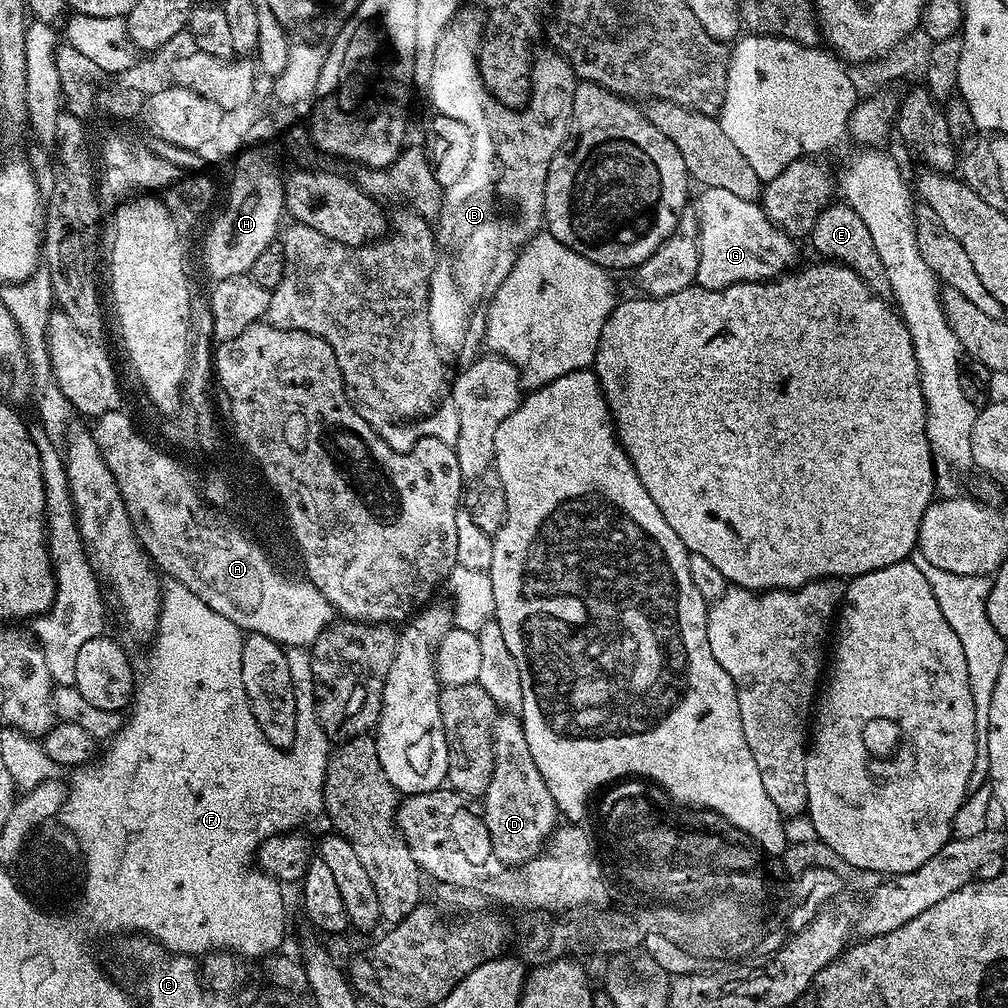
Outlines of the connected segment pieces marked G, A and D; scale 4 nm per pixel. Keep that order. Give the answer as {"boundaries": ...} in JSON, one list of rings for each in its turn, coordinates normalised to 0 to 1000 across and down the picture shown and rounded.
{"boundaries":[[[[699,186],[694,191],[694,199],[688,202],[692,216],[692,272],[690,282],[704,288],[716,288],[729,282],[739,282],[749,278],[769,278],[789,267],[790,242],[764,216],[751,199],[740,199],[724,192],[721,188]]],[[[123,407],[96,413],[92,421],[95,422],[90,422],[91,434],[97,438],[97,446],[109,470],[113,470],[117,478],[117,486],[121,490],[124,502],[127,503],[127,508],[141,525],[141,539],[144,548],[147,549],[147,555],[164,572],[176,575],[178,579],[185,581],[185,585],[196,589],[196,593],[200,593],[200,597],[204,597],[208,605],[216,605],[220,613],[228,613],[228,617],[232,617],[232,621],[236,621],[239,627],[255,627],[286,645],[305,644],[325,624],[331,615],[329,598],[304,573],[289,575],[281,566],[272,569],[265,556],[254,544],[247,543],[242,536],[233,534],[229,529],[222,527],[214,516],[210,516],[199,503],[198,497],[194,496],[194,490],[188,483],[187,476],[183,471],[179,471],[180,457],[158,448],[131,422],[130,415]]],[[[493,709],[488,721],[488,743],[490,744],[490,764],[486,772],[486,780],[480,785],[478,791],[478,797],[480,797],[478,813],[486,827],[486,835],[492,850],[499,857],[515,859],[535,849],[542,834],[552,824],[554,820],[552,797],[550,792],[546,792],[546,784],[542,784],[542,776],[538,768],[534,768],[534,760],[530,760],[530,748],[526,748],[526,739],[522,737],[520,719],[517,718],[513,709]]]]}

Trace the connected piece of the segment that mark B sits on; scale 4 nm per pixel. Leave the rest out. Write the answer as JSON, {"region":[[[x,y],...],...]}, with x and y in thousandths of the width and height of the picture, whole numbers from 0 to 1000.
{"region":[[[457,10],[452,13],[452,17],[438,30],[438,38],[435,38],[435,46],[431,46],[431,65],[427,68],[427,81],[423,84],[425,97],[429,101],[432,114],[450,117],[450,121],[458,121],[462,129],[466,129],[468,138],[468,160],[466,165],[462,165],[462,173],[450,181],[450,185],[439,188],[438,197],[437,200],[437,213],[431,219],[431,229],[433,231],[433,260],[432,266],[428,272],[427,284],[425,285],[425,318],[429,328],[429,337],[433,340],[433,348],[437,350],[441,358],[449,357],[452,363],[463,363],[477,352],[478,342],[480,341],[480,328],[482,327],[483,309],[478,308],[488,293],[502,280],[506,268],[512,262],[512,255],[520,249],[520,243],[524,242],[532,233],[541,225],[540,220],[540,189],[542,188],[542,173],[544,172],[544,163],[550,157],[554,148],[560,146],[565,135],[567,125],[567,110],[569,109],[569,89],[573,82],[571,70],[564,65],[563,60],[555,51],[540,52],[531,57],[528,61],[528,85],[524,93],[523,104],[515,109],[503,107],[501,103],[495,103],[480,83],[480,78],[476,76],[476,45],[478,43],[478,16],[475,11],[464,12]]]}

